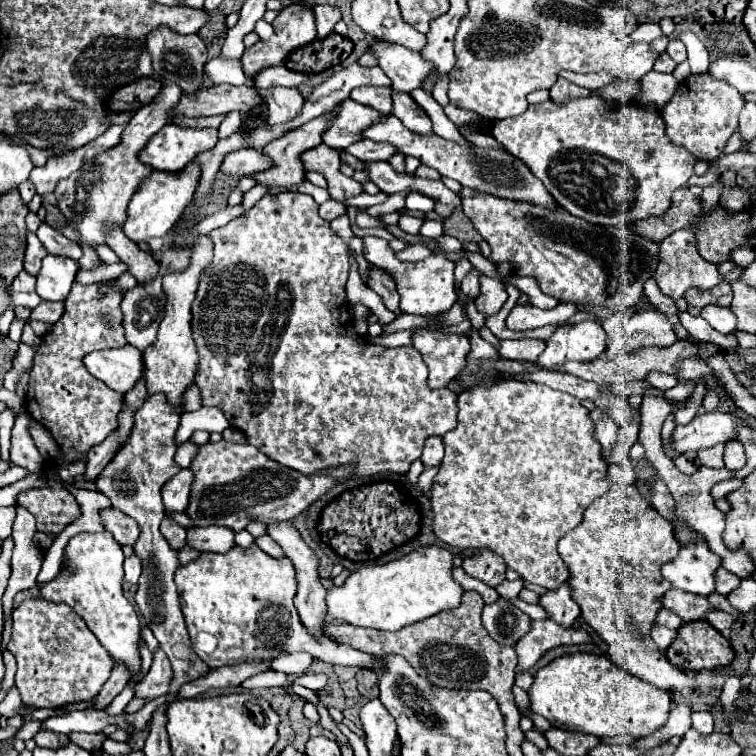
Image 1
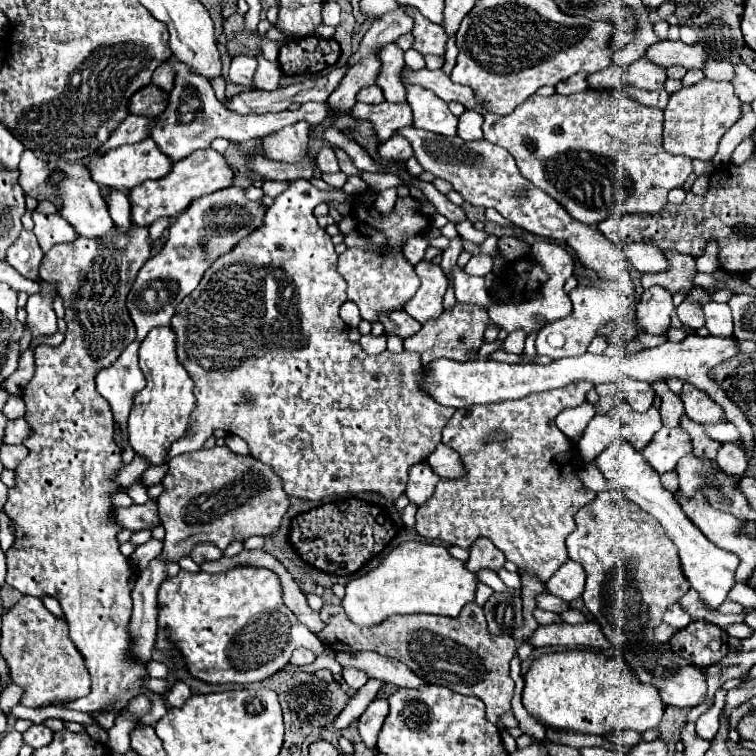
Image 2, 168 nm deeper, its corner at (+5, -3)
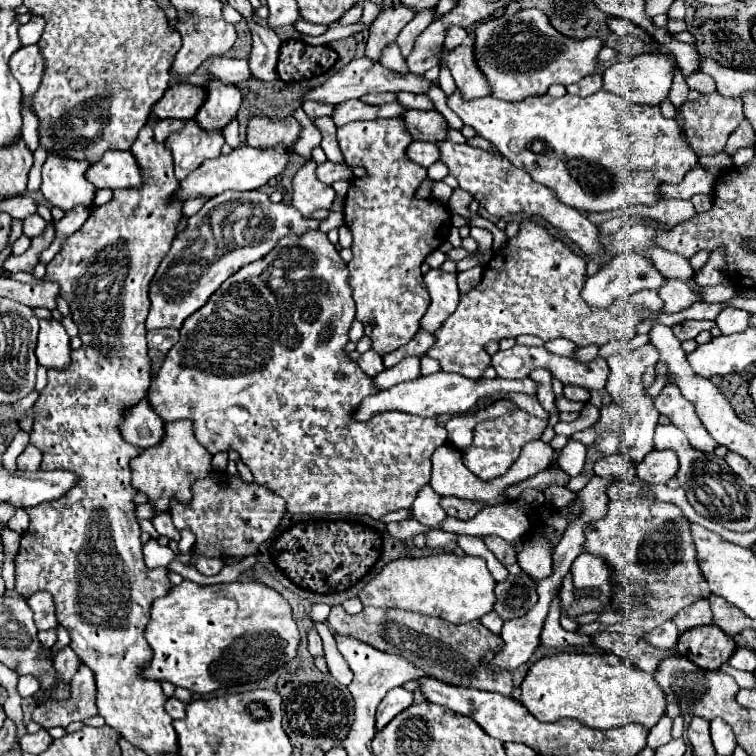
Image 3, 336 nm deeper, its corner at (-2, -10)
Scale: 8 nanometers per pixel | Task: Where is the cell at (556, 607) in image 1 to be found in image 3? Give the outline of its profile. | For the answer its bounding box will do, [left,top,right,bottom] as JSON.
[570,554,610,590]

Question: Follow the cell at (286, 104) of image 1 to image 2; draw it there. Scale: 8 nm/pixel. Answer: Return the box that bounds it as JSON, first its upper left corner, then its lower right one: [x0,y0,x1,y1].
[253,53,281,89]

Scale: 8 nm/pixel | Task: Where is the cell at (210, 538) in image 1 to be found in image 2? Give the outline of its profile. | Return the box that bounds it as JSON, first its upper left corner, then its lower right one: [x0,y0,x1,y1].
[191,543,223,565]

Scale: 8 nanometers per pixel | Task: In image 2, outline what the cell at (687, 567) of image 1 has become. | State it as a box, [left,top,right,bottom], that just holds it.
[595,437,739,607]

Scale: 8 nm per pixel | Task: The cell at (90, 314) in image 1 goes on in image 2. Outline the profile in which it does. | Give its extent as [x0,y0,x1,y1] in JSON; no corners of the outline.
[5,227,169,727]

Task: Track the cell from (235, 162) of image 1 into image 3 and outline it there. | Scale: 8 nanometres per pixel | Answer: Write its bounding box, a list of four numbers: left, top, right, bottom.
[316,162,352,184]

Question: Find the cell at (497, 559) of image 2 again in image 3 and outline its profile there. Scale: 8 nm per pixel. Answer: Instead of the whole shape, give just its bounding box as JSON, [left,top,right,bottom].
[484,536,516,566]

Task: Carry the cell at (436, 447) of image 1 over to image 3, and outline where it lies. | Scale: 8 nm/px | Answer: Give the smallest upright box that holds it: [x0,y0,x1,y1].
[410,484,446,528]

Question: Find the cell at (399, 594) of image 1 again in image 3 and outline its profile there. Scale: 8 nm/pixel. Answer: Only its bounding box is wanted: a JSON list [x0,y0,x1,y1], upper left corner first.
[358,552,496,624]

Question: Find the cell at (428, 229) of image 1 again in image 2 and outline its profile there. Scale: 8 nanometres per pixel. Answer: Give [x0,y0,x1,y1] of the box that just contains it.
[403,235,429,265]

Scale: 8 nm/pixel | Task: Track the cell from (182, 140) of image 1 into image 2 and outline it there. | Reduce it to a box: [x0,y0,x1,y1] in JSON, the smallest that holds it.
[89,139,173,191]

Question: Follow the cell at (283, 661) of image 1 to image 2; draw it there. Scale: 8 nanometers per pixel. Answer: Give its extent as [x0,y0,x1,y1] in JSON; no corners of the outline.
[291,649,315,667]

